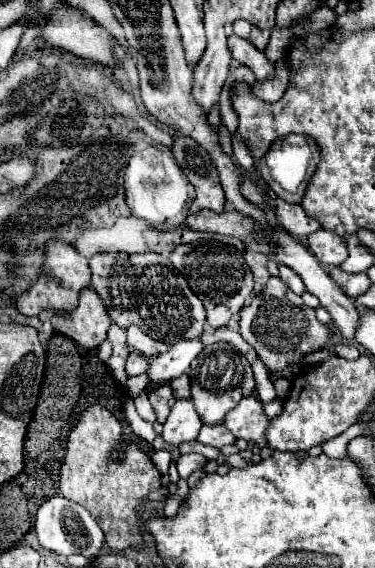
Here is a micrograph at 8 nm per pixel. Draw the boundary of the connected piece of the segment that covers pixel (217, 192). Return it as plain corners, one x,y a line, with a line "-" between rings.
175,132
171,152
173,152
177,164
181,166
181,170
185,172
185,176
189,178
189,182
195,186
197,196
191,204
191,212
199,212
203,208
223,212
225,194
221,188
217,168
215,168
211,156
207,154
207,150
203,146
199,146
193,138
189,138
181,132

